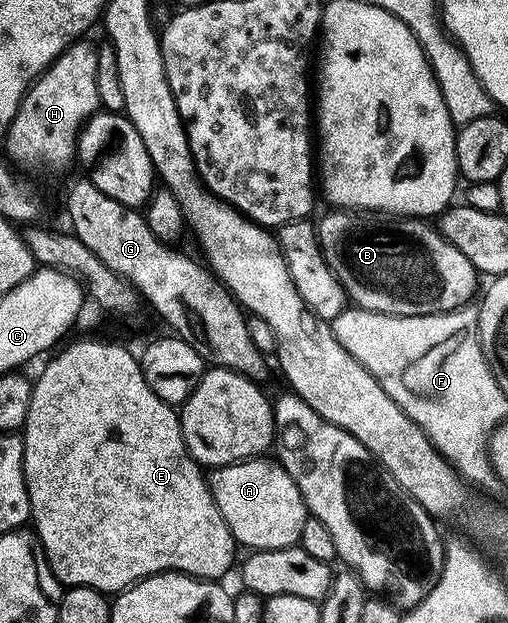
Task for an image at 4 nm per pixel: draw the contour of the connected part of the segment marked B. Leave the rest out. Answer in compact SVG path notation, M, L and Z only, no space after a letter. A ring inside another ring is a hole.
M334 209L317 224L318 244L332 273L346 290L347 300L357 310L371 316L384 315L395 319L422 319L425 315L445 315L475 302L480 273L442 236L433 222L383 215L372 211Z

